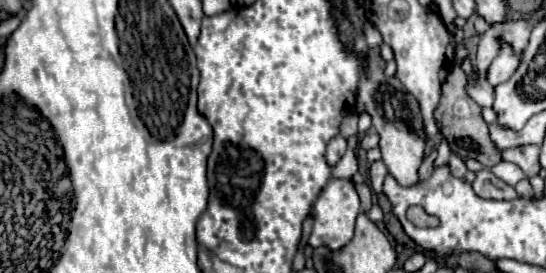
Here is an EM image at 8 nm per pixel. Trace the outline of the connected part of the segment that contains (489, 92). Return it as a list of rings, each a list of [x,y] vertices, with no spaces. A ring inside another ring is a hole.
[[[466,87],[467,93],[474,99],[481,107],[492,107],[494,102],[493,88],[492,87]]]

